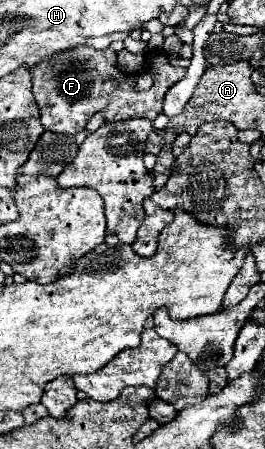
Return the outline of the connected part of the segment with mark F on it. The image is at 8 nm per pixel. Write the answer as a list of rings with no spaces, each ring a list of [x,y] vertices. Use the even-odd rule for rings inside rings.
[[[76,47],[72,51],[64,51],[56,61],[40,63],[32,69],[32,93],[40,105],[40,121],[46,131],[76,135],[82,131],[96,111],[104,111],[108,115],[106,121],[126,121],[134,117],[144,117],[154,121],[162,113],[162,101],[166,91],[178,83],[186,75],[186,67],[170,65],[170,57],[166,51],[152,51],[144,57],[142,67],[136,73],[124,73],[118,69],[116,53],[112,49],[92,49],[92,47]],[[144,71],[154,71],[154,83],[148,91],[138,91],[136,81]]]

